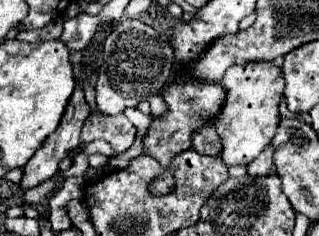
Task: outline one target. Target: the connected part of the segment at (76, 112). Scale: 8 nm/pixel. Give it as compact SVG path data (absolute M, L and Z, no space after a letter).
M77 83L77 85L75 85L75 91L73 91L73 95L71 95L71 101L67 103L67 109L65 109L65 113L63 113L63 117L61 117L59 127L55 129L55 133L51 133L51 135L45 139L45 143L37 149L37 153L31 157L31 161L27 161L27 165L23 167L23 179L21 179L21 183L19 183L19 187L21 187L23 191L27 191L27 189L31 189L31 187L37 187L39 183L51 179L51 177L59 171L59 161L61 161L63 157L67 157L67 153L79 145L81 127L83 127L83 123L85 123L85 119L87 119L89 113L91 113L91 107L89 107L89 103L85 101L85 95L83 95L81 85Z

